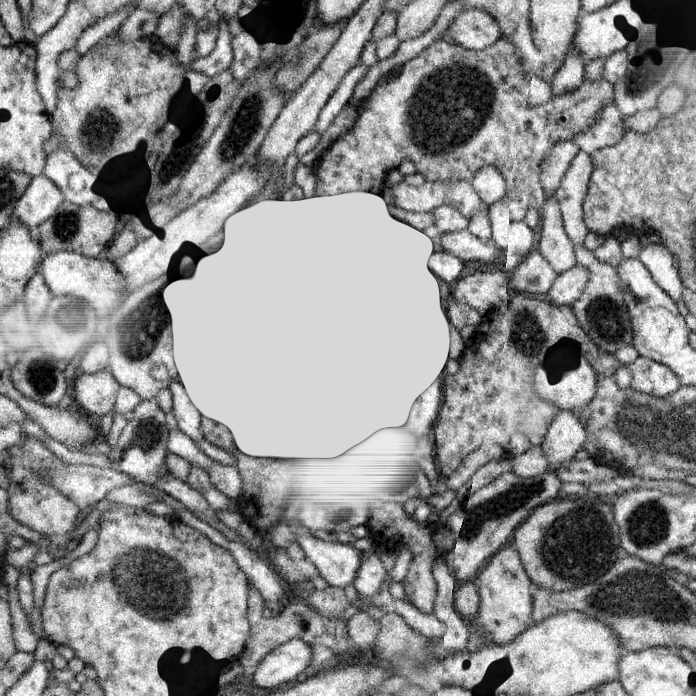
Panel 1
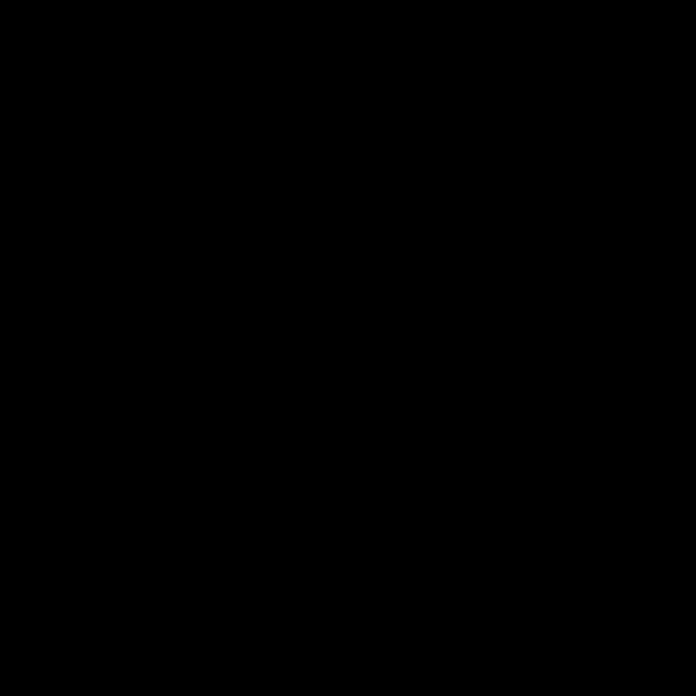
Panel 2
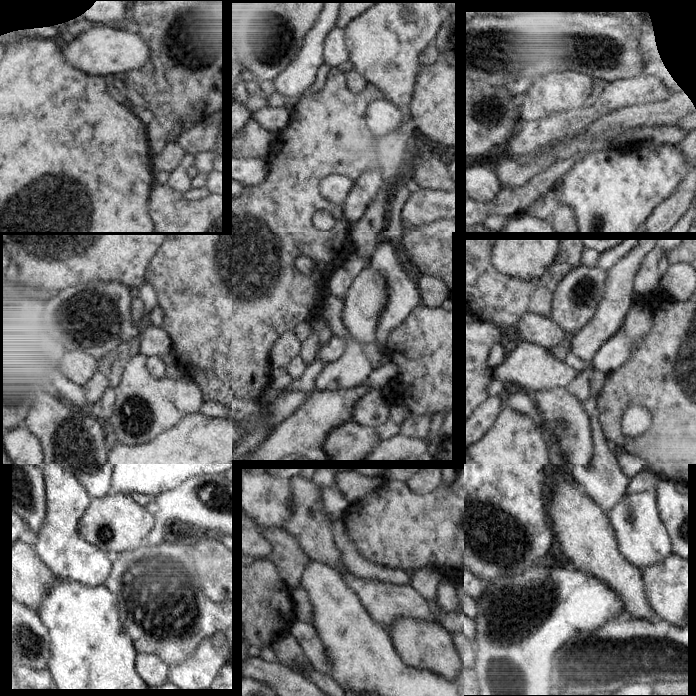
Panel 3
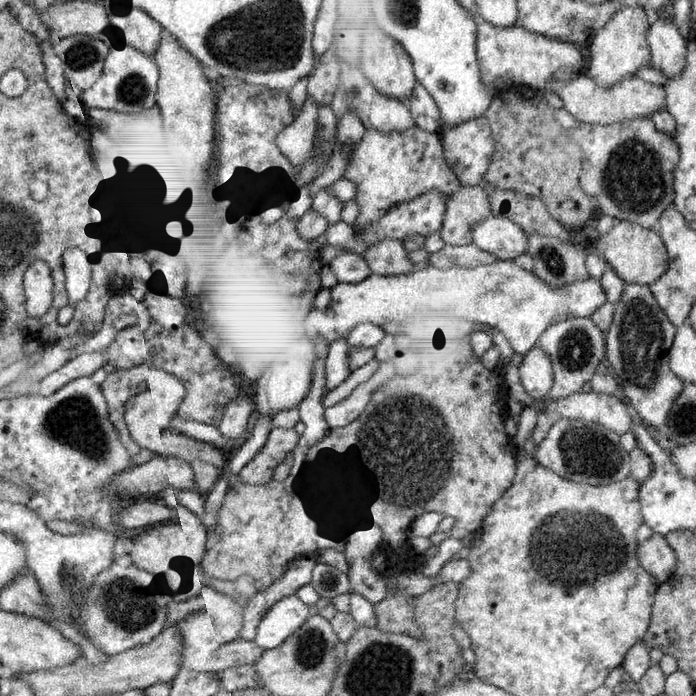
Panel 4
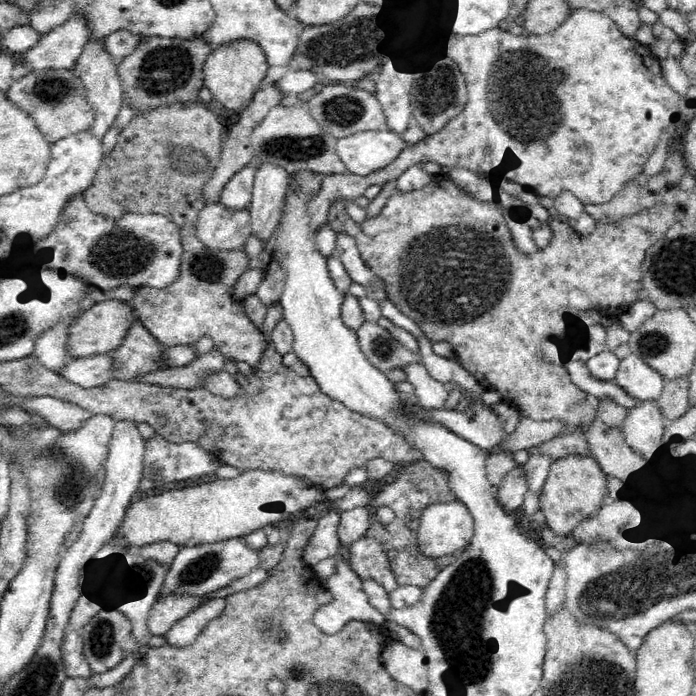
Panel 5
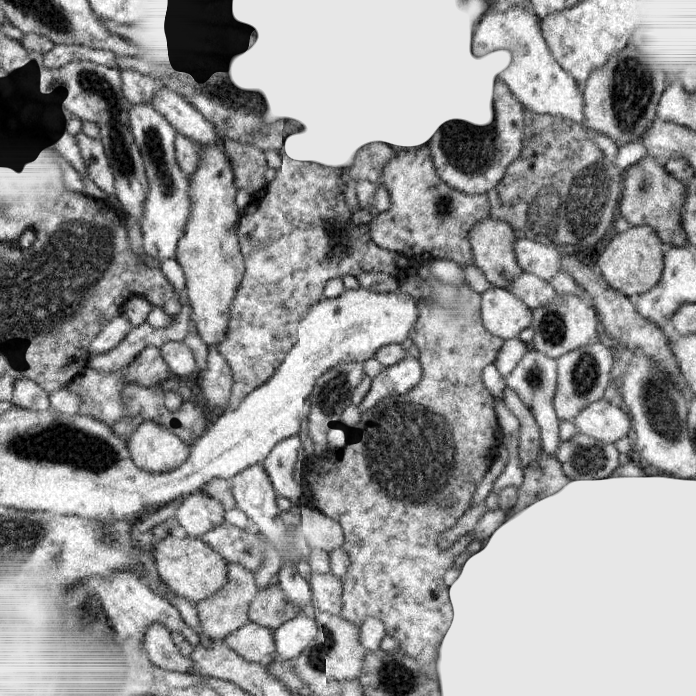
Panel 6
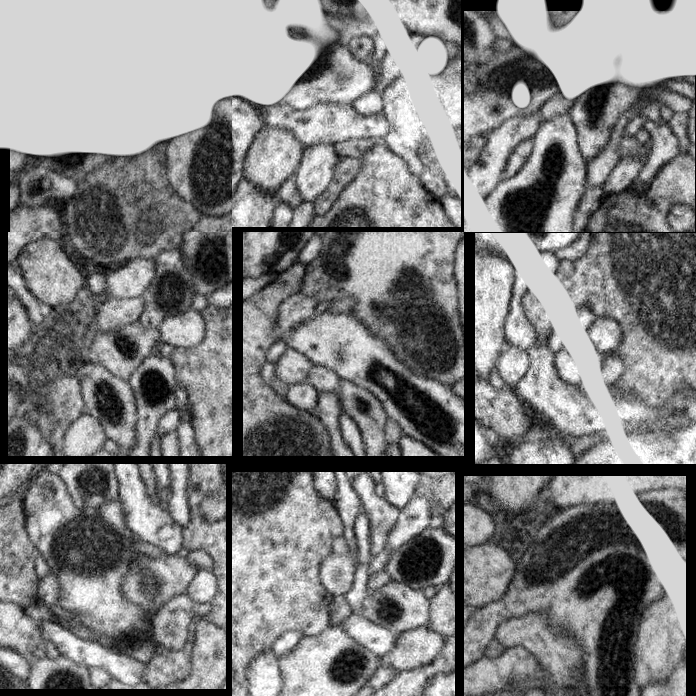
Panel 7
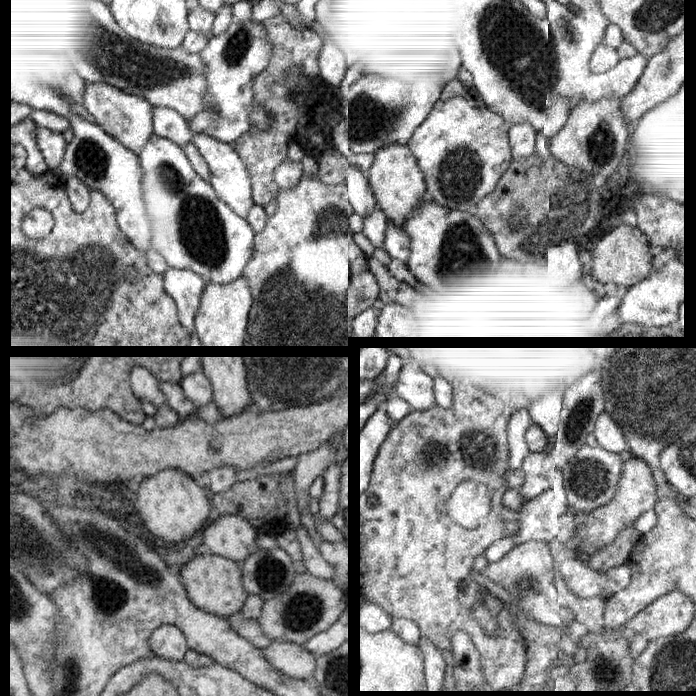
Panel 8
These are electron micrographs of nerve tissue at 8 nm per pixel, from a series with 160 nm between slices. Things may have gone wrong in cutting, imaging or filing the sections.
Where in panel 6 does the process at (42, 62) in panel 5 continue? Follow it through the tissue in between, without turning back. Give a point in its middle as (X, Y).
(692, 111)

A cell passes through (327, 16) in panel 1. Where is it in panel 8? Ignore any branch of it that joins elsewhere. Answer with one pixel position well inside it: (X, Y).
(395, 178)

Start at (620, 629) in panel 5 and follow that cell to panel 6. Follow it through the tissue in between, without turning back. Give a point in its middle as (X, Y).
(105, 620)

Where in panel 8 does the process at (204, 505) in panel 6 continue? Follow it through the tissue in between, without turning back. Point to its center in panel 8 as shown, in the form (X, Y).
(231, 537)

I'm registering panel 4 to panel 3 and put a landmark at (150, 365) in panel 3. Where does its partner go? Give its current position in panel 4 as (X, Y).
(538, 389)

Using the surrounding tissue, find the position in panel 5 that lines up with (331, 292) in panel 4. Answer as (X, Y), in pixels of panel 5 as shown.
(306, 366)

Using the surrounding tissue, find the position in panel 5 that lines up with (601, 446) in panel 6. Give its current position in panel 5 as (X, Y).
(425, 83)

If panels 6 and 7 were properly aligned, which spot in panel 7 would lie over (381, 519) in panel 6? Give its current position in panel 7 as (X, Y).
(285, 545)

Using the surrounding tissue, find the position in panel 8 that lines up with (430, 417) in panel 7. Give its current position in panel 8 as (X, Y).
(275, 439)

